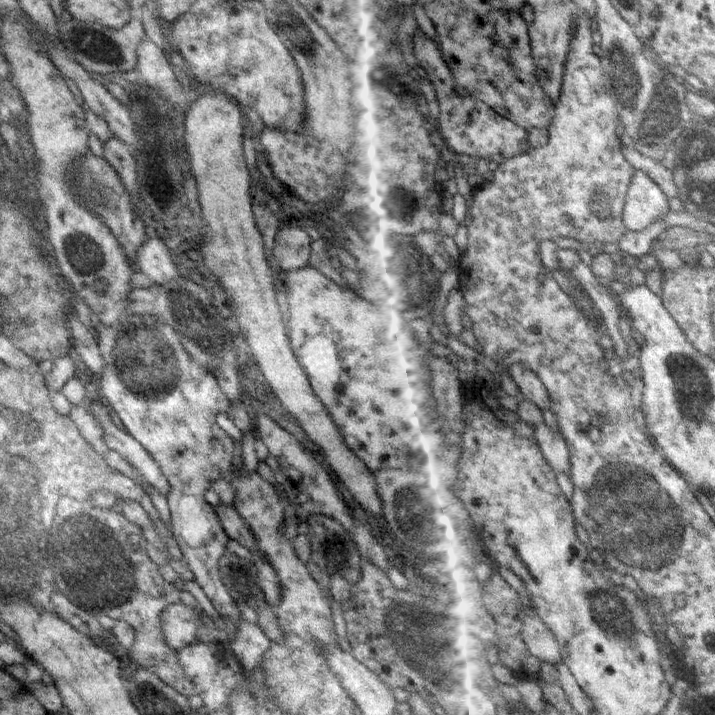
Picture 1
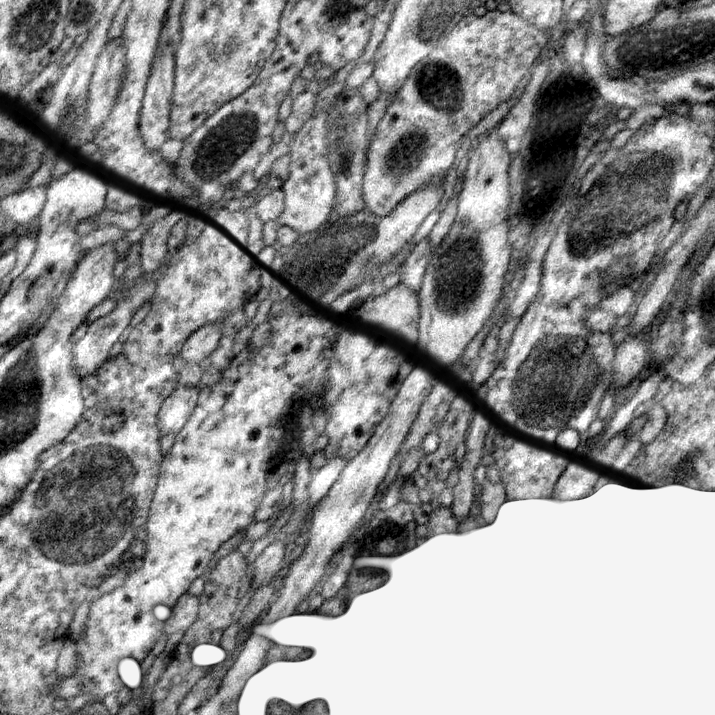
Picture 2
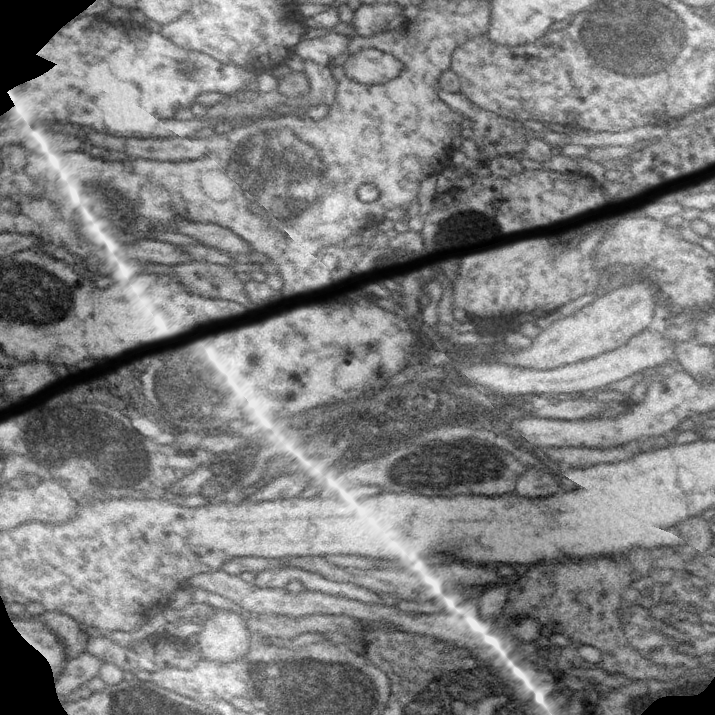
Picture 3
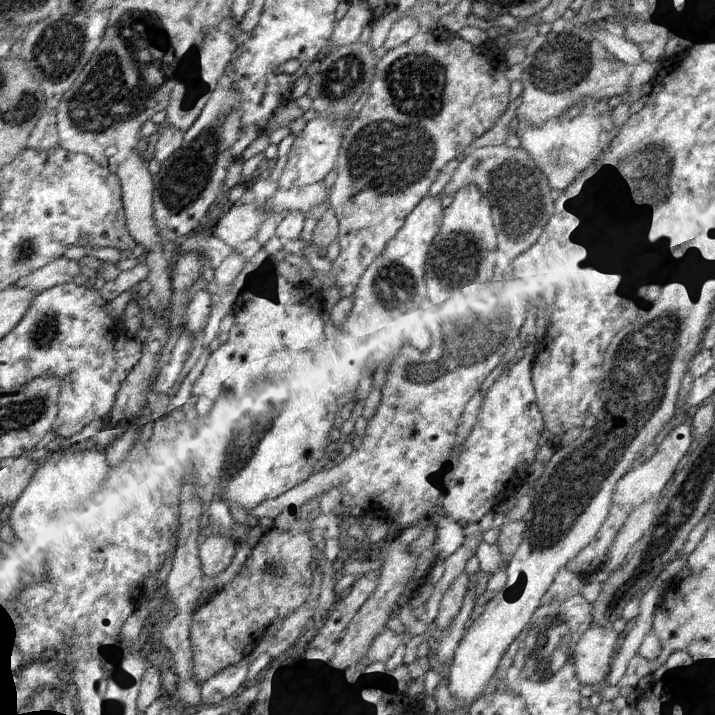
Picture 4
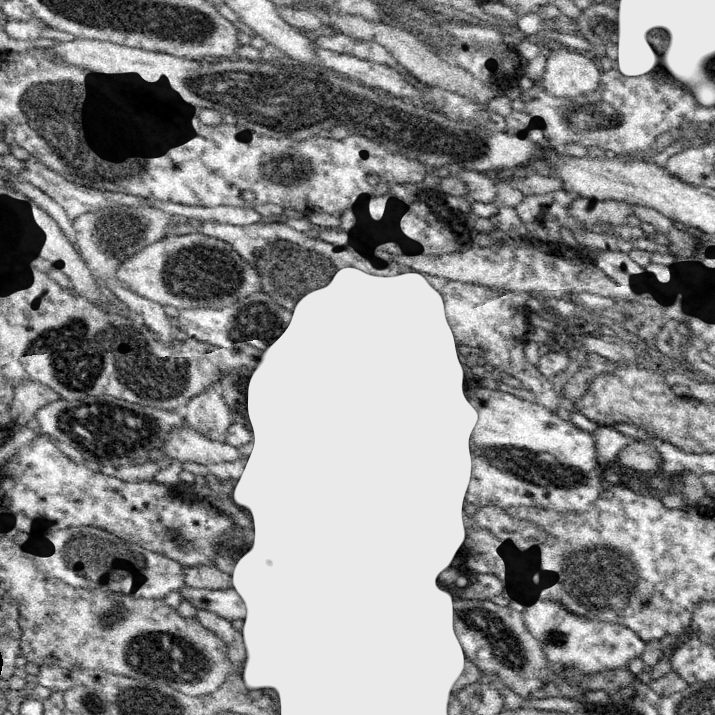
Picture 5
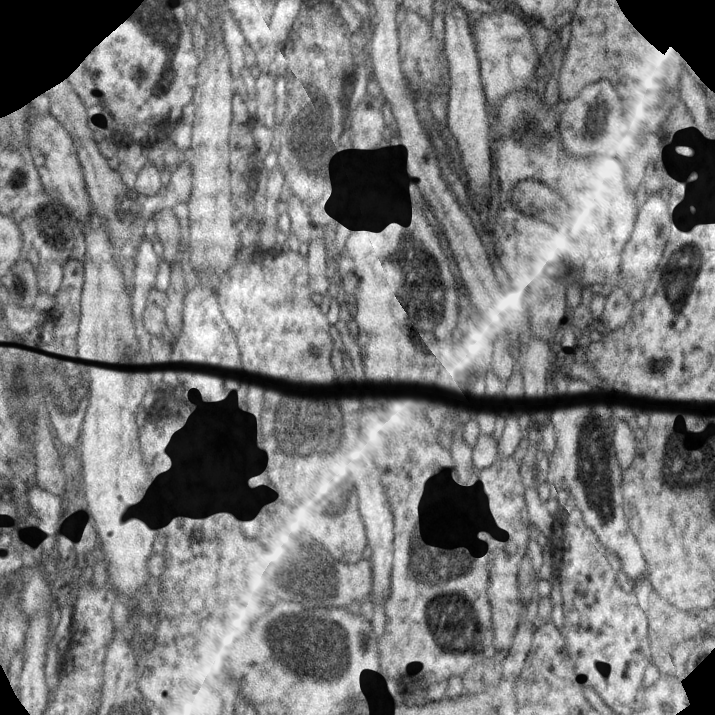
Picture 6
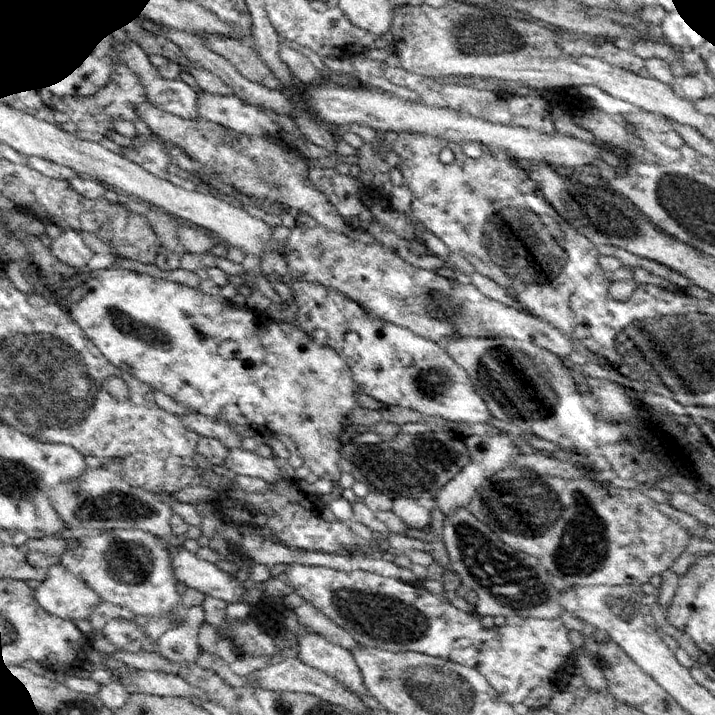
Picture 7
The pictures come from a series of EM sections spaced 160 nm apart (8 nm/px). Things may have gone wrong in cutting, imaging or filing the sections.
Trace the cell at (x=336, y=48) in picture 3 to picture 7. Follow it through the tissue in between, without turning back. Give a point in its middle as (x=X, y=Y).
(x=132, y=567)

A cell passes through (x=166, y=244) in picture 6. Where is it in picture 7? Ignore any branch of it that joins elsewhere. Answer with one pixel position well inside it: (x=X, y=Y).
(x=251, y=65)

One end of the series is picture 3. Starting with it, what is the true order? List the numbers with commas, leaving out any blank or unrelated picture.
3, 1, 2, 7, 5, 4, 6

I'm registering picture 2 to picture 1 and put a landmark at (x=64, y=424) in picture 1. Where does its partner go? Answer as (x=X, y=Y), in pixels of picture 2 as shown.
(x=639, y=448)

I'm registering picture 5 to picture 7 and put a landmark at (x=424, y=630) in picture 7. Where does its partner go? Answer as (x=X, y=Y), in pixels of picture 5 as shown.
(x=144, y=520)

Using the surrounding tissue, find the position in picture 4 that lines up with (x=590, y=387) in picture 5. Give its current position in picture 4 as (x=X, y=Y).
(x=289, y=549)

